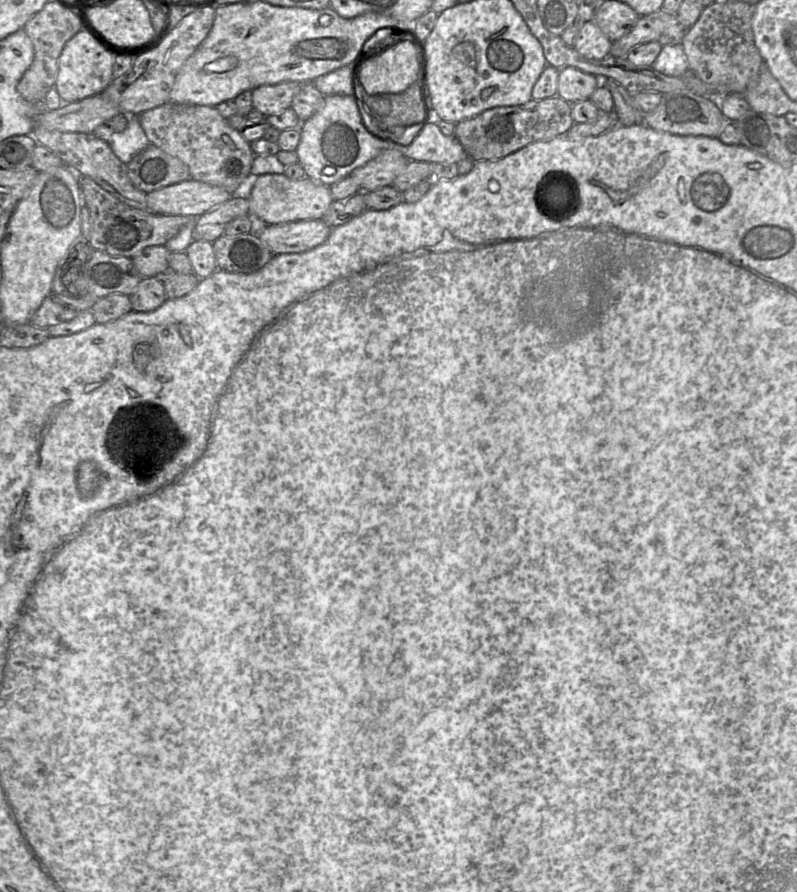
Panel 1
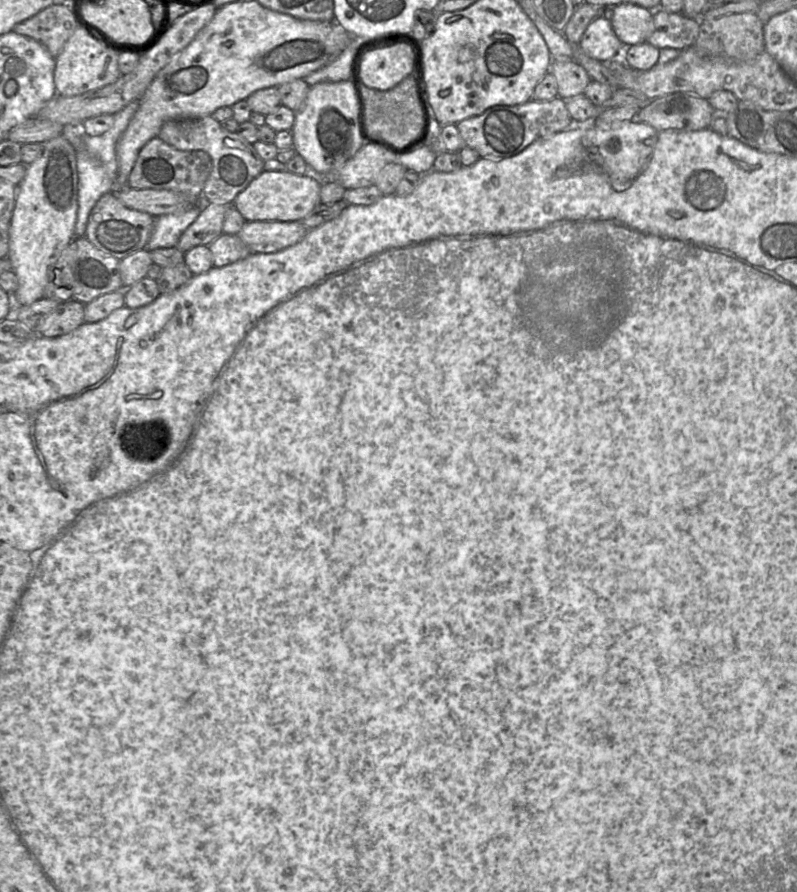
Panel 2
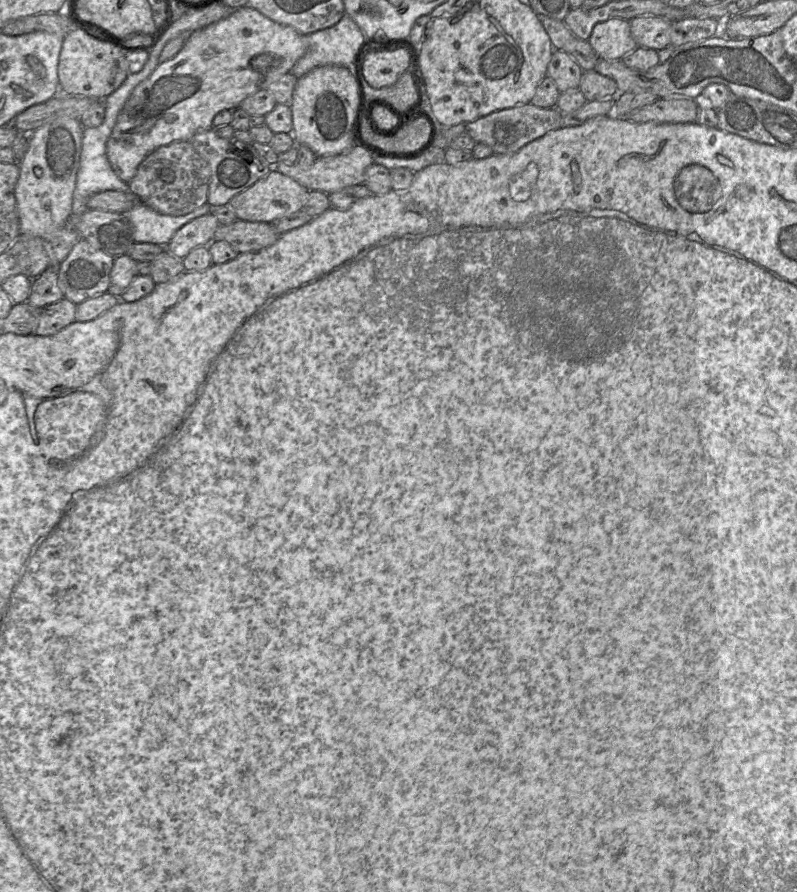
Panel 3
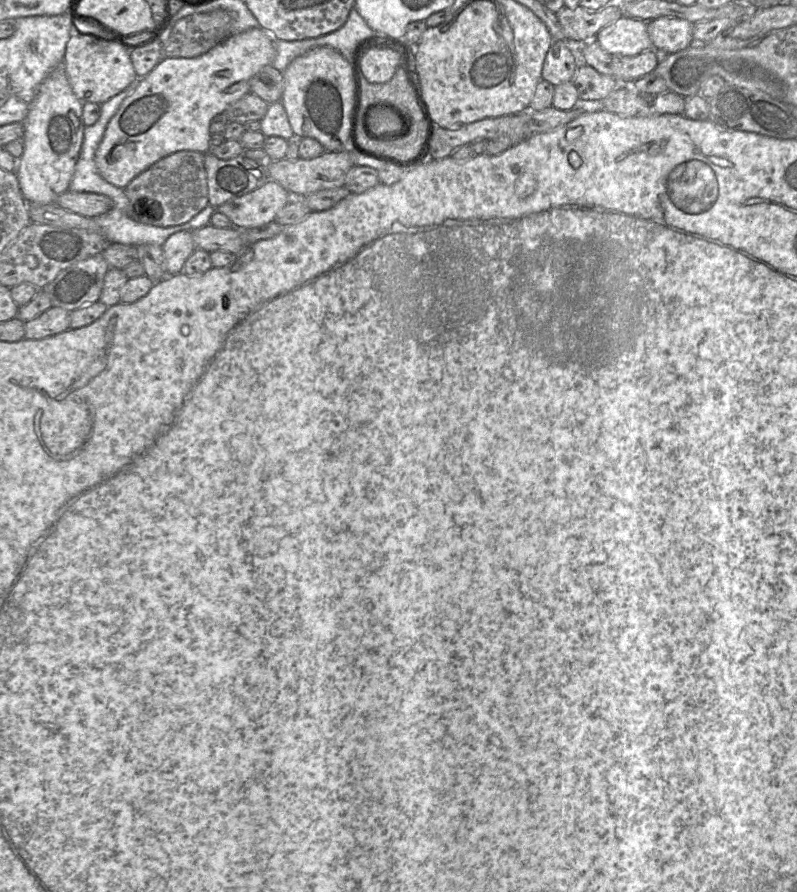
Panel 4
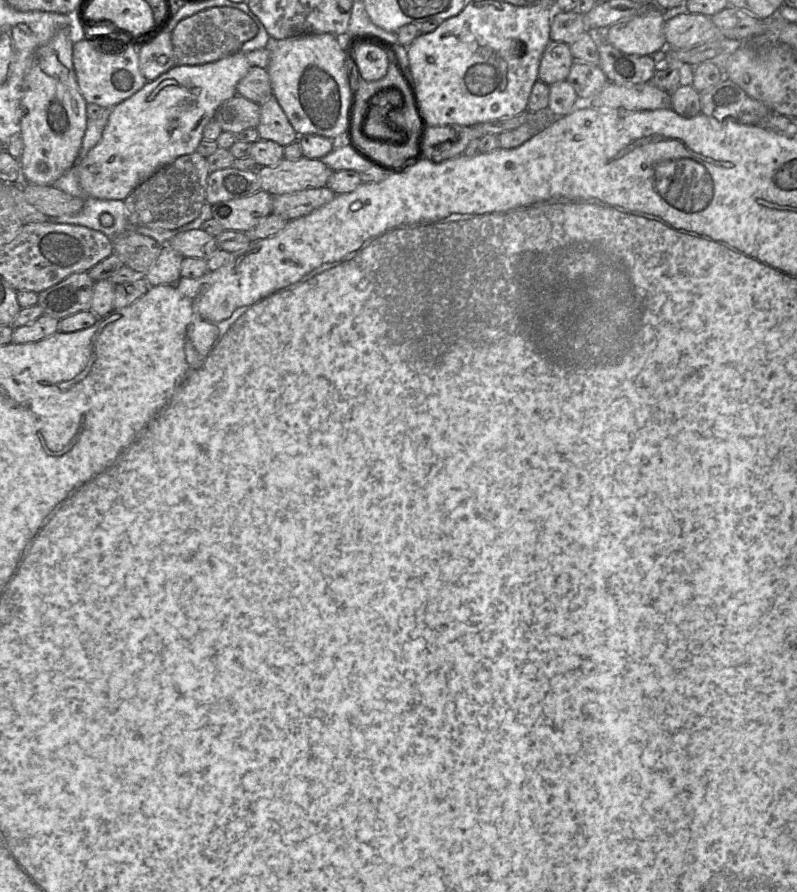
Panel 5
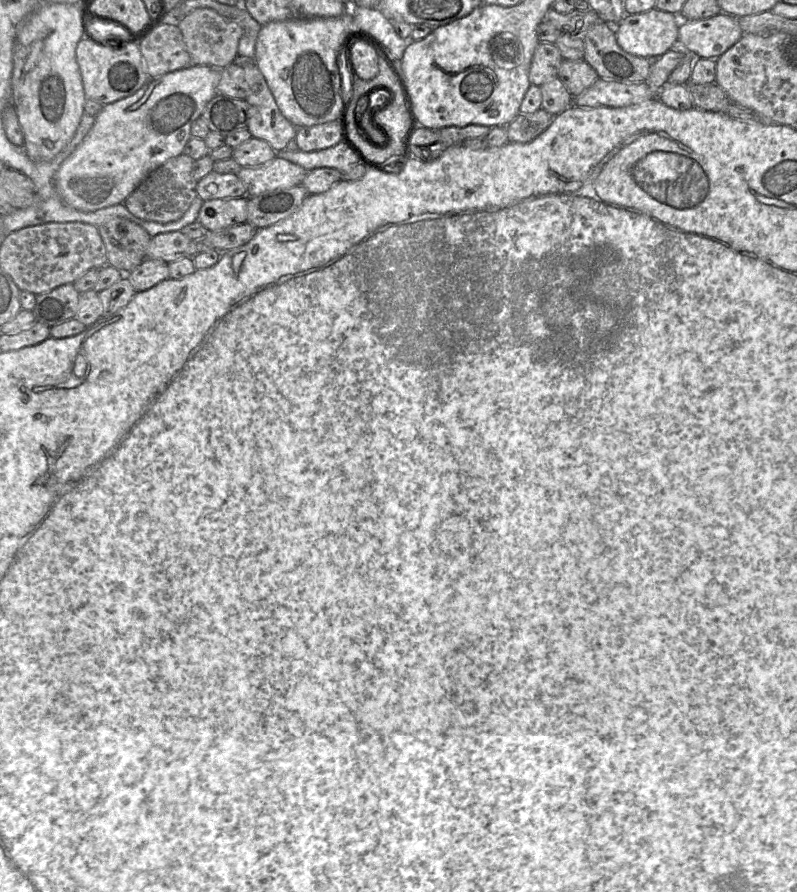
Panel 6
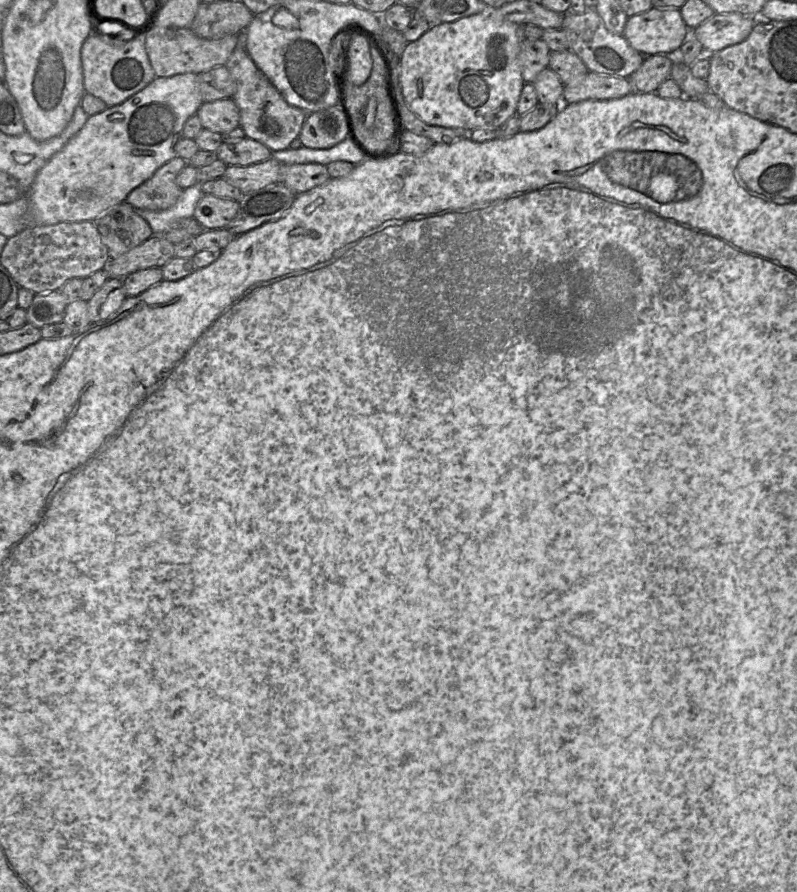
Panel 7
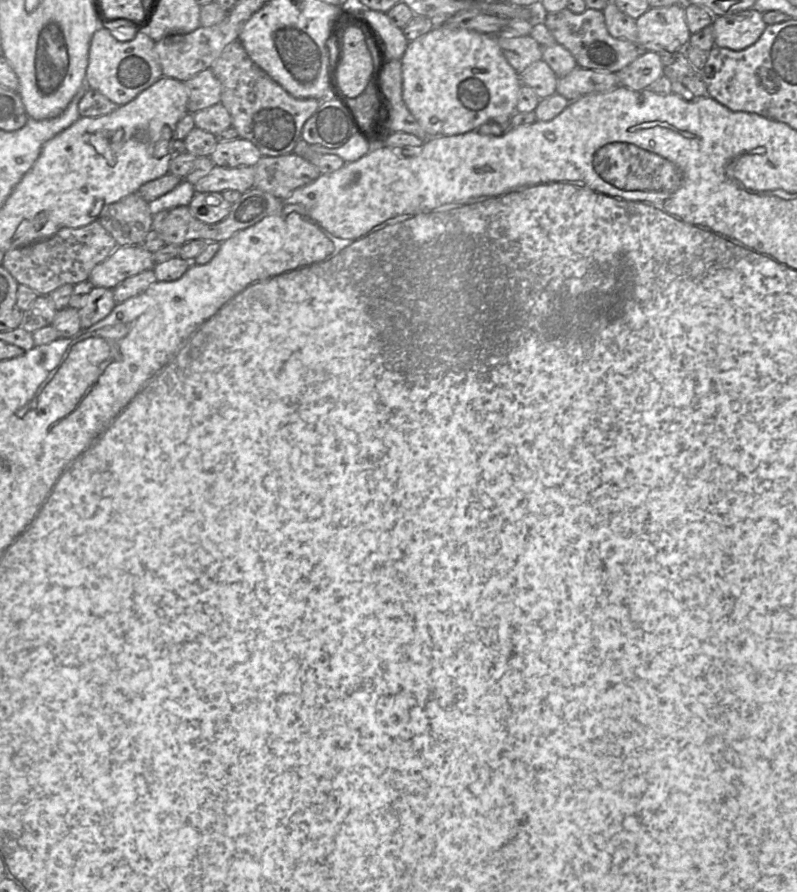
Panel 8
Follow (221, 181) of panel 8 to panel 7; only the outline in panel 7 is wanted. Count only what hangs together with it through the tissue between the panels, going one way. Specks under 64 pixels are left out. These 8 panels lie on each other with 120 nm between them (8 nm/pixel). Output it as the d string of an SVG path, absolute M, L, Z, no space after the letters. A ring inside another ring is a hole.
M271 157L249 166L228 165L222 178L246 194L280 182L280 168L281 163Z

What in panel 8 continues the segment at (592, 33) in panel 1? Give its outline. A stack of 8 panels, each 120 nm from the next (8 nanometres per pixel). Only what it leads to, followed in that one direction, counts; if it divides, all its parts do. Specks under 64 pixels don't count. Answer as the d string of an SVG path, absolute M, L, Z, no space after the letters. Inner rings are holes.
M684 3L650 7L636 19L637 45L642 51L672 53L684 51L691 32L686 22Z

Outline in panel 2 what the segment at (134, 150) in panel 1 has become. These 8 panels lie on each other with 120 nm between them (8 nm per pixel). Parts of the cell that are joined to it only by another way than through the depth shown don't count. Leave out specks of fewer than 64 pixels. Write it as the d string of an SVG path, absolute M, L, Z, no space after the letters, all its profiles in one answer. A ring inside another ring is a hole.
M134 101L114 115L113 126L100 136L84 135L81 139L81 148L76 153L78 172L78 211L75 224L75 237L85 236L88 220L97 201L106 193L114 192L118 172L116 158L116 144L127 128L132 117L139 107L139 101Z

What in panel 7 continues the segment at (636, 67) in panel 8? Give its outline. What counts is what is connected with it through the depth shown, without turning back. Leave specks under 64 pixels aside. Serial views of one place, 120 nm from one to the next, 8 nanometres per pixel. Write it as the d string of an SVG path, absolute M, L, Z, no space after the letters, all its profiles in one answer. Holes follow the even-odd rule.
M651 55L644 59L642 65L629 78L633 91L656 93L659 86L670 78L675 56Z

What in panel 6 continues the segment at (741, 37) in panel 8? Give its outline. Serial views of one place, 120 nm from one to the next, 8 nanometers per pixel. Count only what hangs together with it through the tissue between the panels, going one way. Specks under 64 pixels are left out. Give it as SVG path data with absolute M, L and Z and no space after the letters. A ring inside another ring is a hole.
M721 12L700 20L680 20L678 45L696 58L716 60L742 36L738 18Z

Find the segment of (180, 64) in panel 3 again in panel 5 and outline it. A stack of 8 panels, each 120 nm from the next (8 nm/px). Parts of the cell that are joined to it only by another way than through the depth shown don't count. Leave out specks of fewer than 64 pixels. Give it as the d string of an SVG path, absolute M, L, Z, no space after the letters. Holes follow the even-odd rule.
M238 51L220 60L198 65L175 65L138 92L111 109L98 144L78 167L78 181L87 196L102 200L124 200L143 181L179 156L196 151L204 139L204 127L214 119L219 106L237 94L237 84L251 67L246 53Z

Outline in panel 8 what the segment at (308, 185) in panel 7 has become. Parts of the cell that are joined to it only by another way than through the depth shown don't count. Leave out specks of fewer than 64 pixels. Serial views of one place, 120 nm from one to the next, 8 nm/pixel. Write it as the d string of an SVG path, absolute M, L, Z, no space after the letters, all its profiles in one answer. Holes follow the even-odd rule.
M294 152L281 156L262 156L253 167L253 187L282 200L297 188L312 183L320 176L315 165Z

